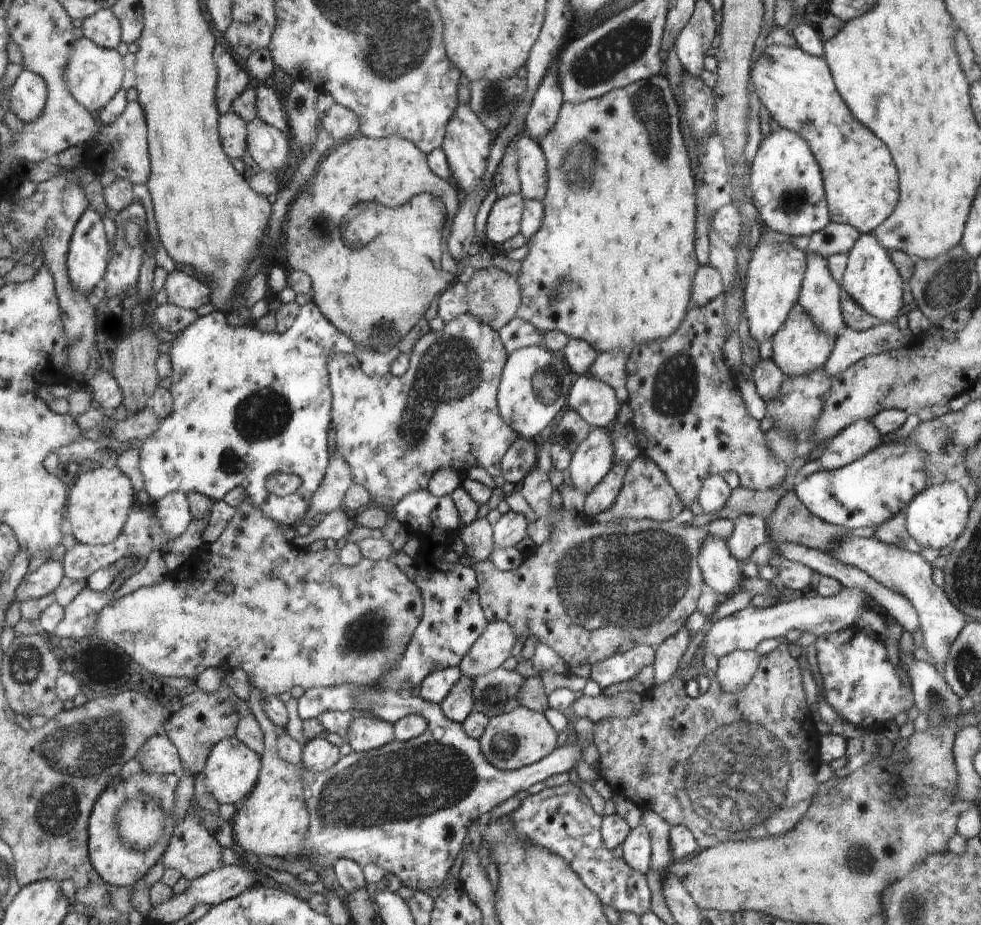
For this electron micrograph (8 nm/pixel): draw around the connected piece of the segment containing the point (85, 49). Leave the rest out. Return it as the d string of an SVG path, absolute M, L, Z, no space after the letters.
M84 37L77 42L67 79L78 102L86 106L87 110L100 113L124 89L126 71L124 56L118 50L101 48Z

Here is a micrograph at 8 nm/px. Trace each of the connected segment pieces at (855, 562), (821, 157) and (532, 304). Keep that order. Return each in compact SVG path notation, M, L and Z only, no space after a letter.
M850 531L837 545L831 548L830 556L834 556L841 564L855 567L864 572L870 579L882 584L885 588L899 593L906 598L916 610L919 619L919 629L924 637L924 648L935 660L935 668L943 672L949 651L957 641L964 626L964 618L960 616L961 610L953 606L949 596L944 594L934 582L932 582L932 568L930 564L920 556L903 547L893 546L879 542L877 539L860 538Z
M768 45L754 62L751 84L762 103L780 127L804 137L818 162L826 194L830 221L847 223L863 234L872 234L892 214L899 199L899 178L888 148L852 114L841 98L832 70L824 57L814 57L798 46Z
M655 75L626 86L610 90L601 98L587 102L563 102L557 122L539 141L541 150L548 160L548 189L541 201L544 219L540 230L526 241L528 255L521 261L518 283L521 288L521 309L518 319L532 324L540 332L559 331L570 339L588 342L596 353L621 353L629 357L634 349L656 340L668 339L682 326L691 305L693 294L692 280L701 269L697 254L694 254L694 240L697 240L698 200L695 197L696 182L690 172L688 154L684 148L685 140L680 134L680 114L672 96L669 80L662 75Z

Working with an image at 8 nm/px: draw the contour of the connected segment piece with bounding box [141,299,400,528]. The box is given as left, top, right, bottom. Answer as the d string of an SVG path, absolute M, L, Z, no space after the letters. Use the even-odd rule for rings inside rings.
M308 299L306 304L299 306L299 312L292 327L283 334L279 333L266 333L264 331L257 330L256 327L250 325L240 326L234 328L230 322L228 322L228 314L223 311L215 311L210 315L200 317L199 320L188 329L185 329L180 333L177 339L172 342L173 347L170 350L170 356L173 362L173 374L172 385L170 391L174 398L173 413L163 420L163 424L148 441L143 444L141 448L141 464L143 474L146 480L146 489L149 494L158 502L167 498L170 494L178 492L184 492L190 496L193 493L199 493L208 496L215 502L224 501L224 498L238 486L242 487L246 493L246 497L250 497L253 504L259 509L265 516L272 518L281 525L290 526L296 528L300 522L305 518L306 512L309 510L309 504L312 502L313 495L322 486L327 476L327 470L330 466L330 446L328 446L328 432L330 432L330 424L333 424L333 420L330 420L330 406L333 406L333 394L330 394L328 390L328 361L331 355L335 353L353 353L361 362L362 370L368 376L374 376L378 379L383 378L391 373L391 369L394 366L394 362L399 358L400 351L397 347L388 348L385 352L375 352L370 346L364 349L360 343L356 340L350 339L346 334L338 331L328 319L322 315L320 308L313 299ZM289 473L298 476L301 481L301 486L289 496L275 496L271 494L266 487L266 480L270 474Z

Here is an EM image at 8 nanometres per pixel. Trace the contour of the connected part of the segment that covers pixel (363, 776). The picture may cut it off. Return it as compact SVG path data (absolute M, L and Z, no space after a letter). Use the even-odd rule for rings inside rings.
M376 685L366 686L357 696L357 713L364 712L378 717L385 722L394 722L409 716L420 714L427 722L427 730L417 738L404 743L391 743L379 750L367 752L352 752L342 756L339 762L324 773L307 770L301 763L302 744L291 738L287 733L277 736L277 752L282 761L294 766L301 775L305 790L303 796L309 807L311 828L307 833L300 857L285 857L285 859L306 858L318 865L318 858L331 862L339 859L349 859L360 867L376 864L400 879L403 887L415 891L439 888L450 876L452 866L462 850L464 839L468 837L468 827L480 816L493 810L518 792L527 791L538 782L545 782L550 776L569 772L576 768L581 757L579 737L576 742L554 750L542 761L526 766L516 771L502 771L492 767L482 755L479 740L466 735L460 724L446 719L438 705L422 701L419 696L404 695L389 689L375 690Z

